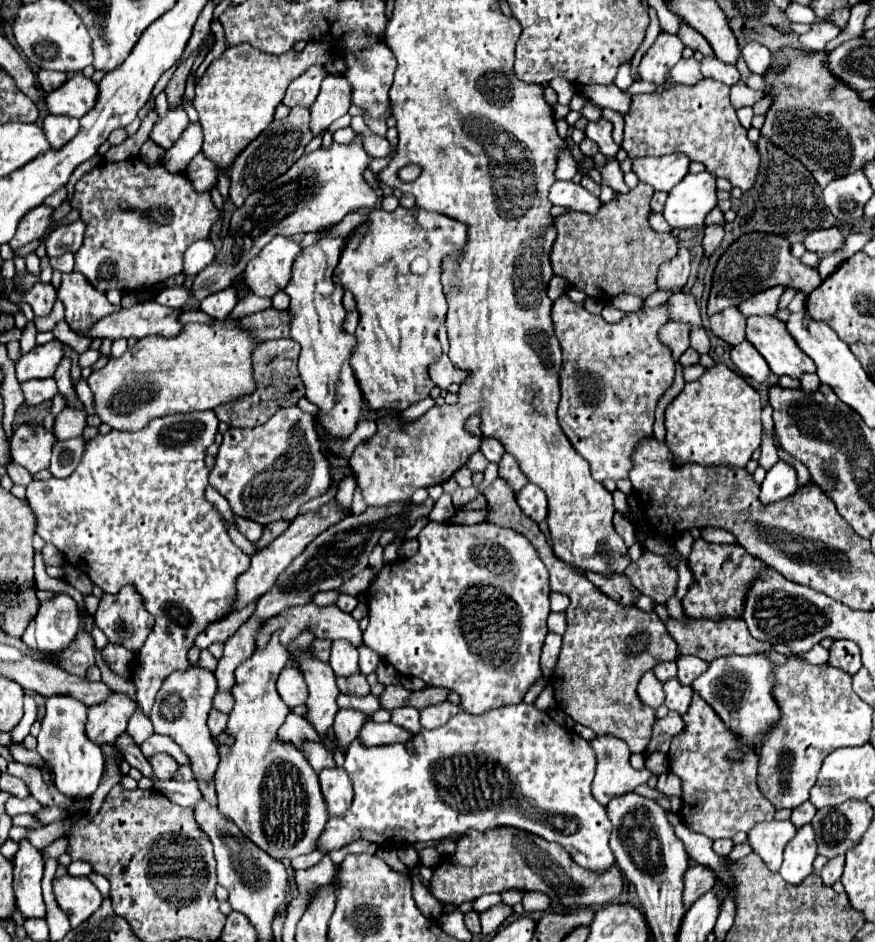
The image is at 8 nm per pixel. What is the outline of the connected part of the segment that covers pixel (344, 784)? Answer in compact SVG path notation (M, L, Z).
M343 768L323 770L319 774L319 782L321 782L321 792L323 792L323 798L327 804L329 818L339 816L339 814L347 812L347 808L351 808L353 786Z

